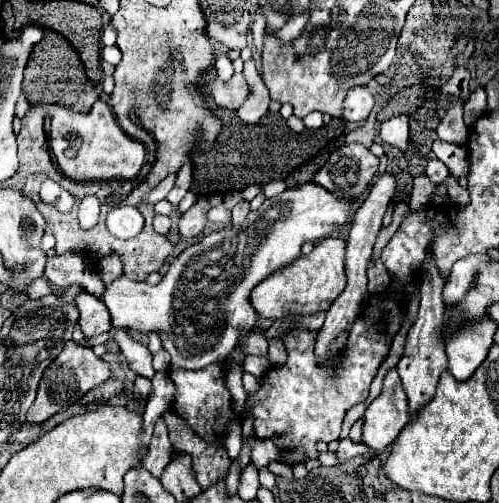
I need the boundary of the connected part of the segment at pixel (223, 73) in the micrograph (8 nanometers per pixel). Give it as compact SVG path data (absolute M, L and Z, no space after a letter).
M220 55L220 57L216 59L214 71L216 71L216 77L218 77L220 81L230 81L230 77L232 77L232 63L228 61L226 55Z

